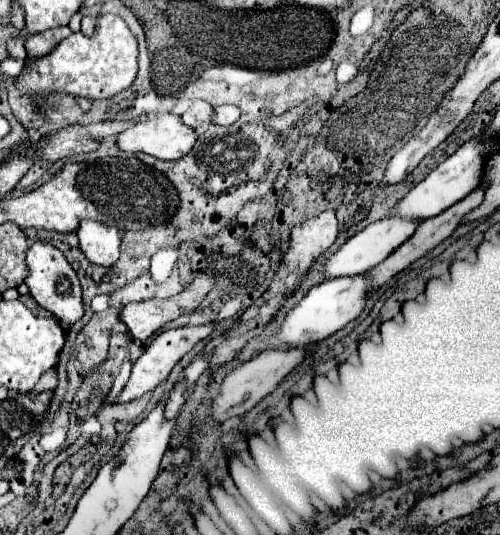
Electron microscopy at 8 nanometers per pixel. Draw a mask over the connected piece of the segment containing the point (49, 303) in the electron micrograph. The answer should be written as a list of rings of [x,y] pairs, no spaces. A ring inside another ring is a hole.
[[[35,241],[25,257],[29,275],[25,279],[25,285],[29,287],[31,297],[49,313],[53,313],[57,319],[61,319],[61,325],[65,329],[69,329],[75,321],[81,319],[83,315],[83,303],[81,303],[81,287],[79,287],[79,279],[75,275],[75,271],[71,269],[71,265],[67,263],[67,259],[63,257],[63,253],[59,249],[55,249],[51,243],[43,243],[43,241]]]

